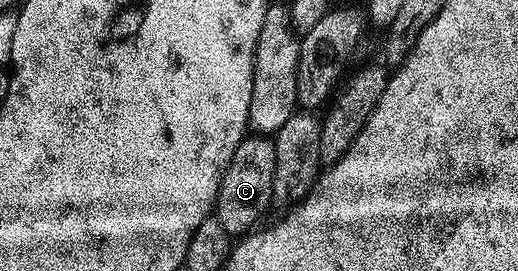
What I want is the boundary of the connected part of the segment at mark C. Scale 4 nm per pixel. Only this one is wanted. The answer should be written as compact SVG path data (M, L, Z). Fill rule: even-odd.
M259 133L249 134L234 149L230 165L222 177L214 208L214 218L222 221L222 229L233 237L243 237L257 226L256 223L272 207L272 186L274 185L275 142Z

